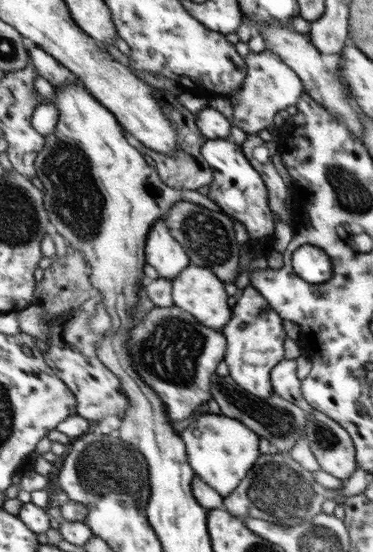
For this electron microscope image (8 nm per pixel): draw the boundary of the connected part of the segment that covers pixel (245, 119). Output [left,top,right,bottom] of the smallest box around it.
[228,49,303,134]

